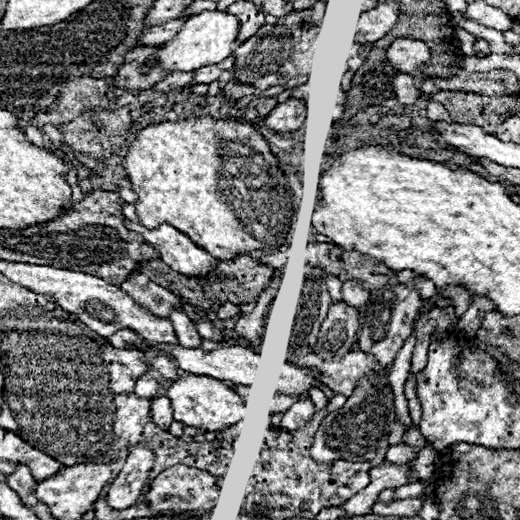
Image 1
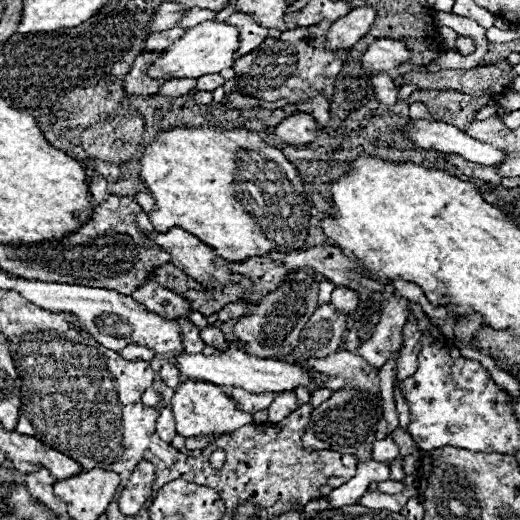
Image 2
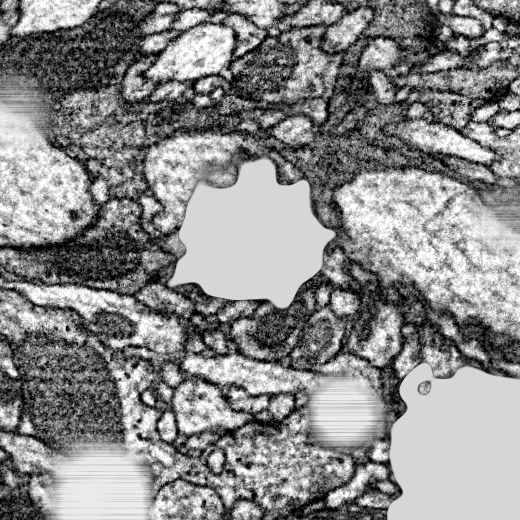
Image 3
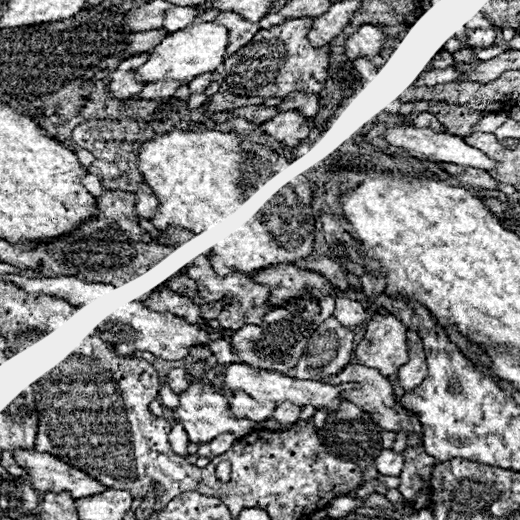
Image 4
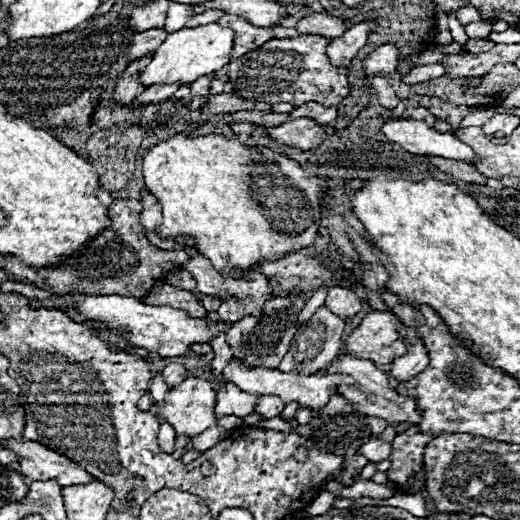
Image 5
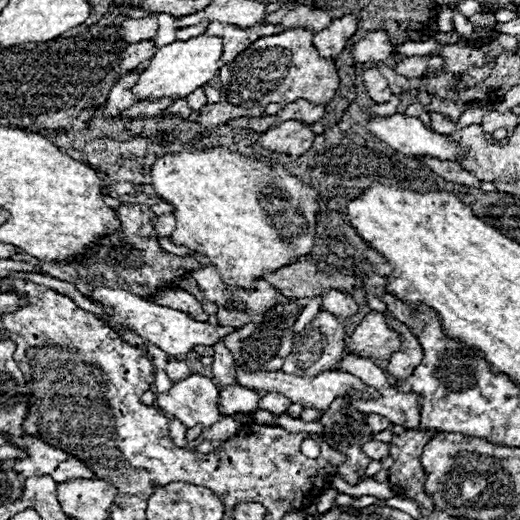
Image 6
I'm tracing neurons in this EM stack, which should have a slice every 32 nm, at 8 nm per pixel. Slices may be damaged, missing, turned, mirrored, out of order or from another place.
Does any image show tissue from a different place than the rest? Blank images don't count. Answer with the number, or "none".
none

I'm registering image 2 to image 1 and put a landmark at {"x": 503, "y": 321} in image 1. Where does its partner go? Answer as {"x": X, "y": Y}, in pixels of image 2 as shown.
{"x": 495, "y": 332}

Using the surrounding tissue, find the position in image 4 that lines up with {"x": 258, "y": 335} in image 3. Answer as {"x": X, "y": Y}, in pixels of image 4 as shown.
{"x": 264, "y": 342}

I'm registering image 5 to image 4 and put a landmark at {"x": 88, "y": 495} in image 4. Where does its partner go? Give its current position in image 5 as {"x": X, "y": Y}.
{"x": 73, "y": 484}

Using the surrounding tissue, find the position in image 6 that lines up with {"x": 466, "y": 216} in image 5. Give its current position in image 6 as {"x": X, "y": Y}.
{"x": 462, "y": 218}

